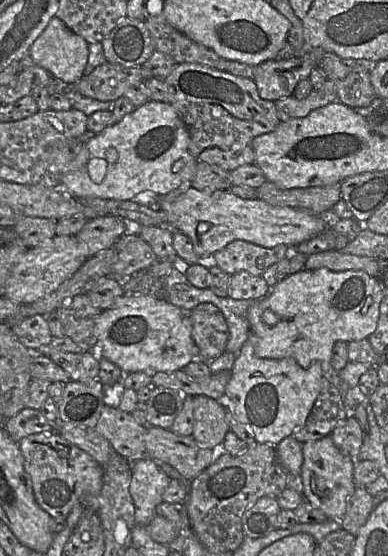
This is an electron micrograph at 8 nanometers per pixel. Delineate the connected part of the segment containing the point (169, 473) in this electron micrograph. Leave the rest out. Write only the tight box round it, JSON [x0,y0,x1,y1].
[130,458,190,527]

